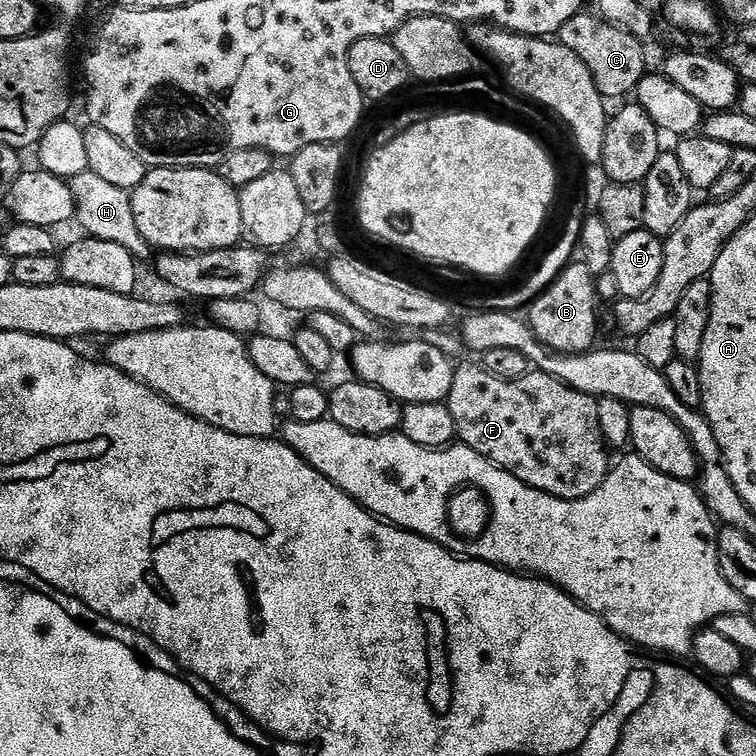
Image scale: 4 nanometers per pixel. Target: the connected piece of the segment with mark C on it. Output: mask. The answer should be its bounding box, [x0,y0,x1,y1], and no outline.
[558,10,649,101]

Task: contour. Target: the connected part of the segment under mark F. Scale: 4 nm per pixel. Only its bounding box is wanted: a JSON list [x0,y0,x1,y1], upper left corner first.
[446,363,610,500]

